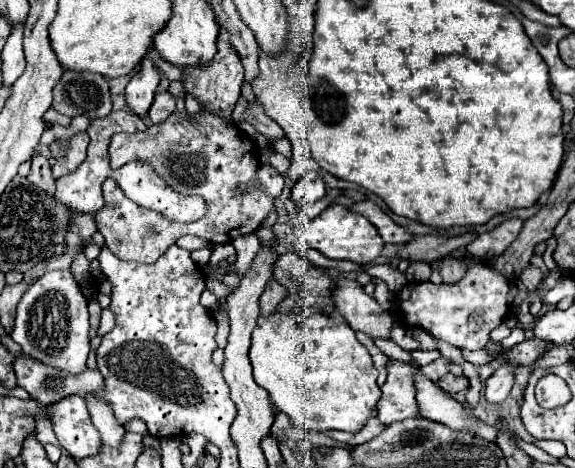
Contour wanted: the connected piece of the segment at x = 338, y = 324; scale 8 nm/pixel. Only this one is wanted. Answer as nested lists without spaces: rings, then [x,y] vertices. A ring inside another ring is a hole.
[[[323,313],[311,315],[269,315],[257,321],[253,329],[249,359],[253,365],[255,381],[265,387],[273,405],[285,413],[303,431],[349,431],[359,433],[361,427],[373,415],[377,401],[381,399],[381,389],[377,385],[377,367],[369,351],[357,341],[353,329],[345,321],[335,321]]]

